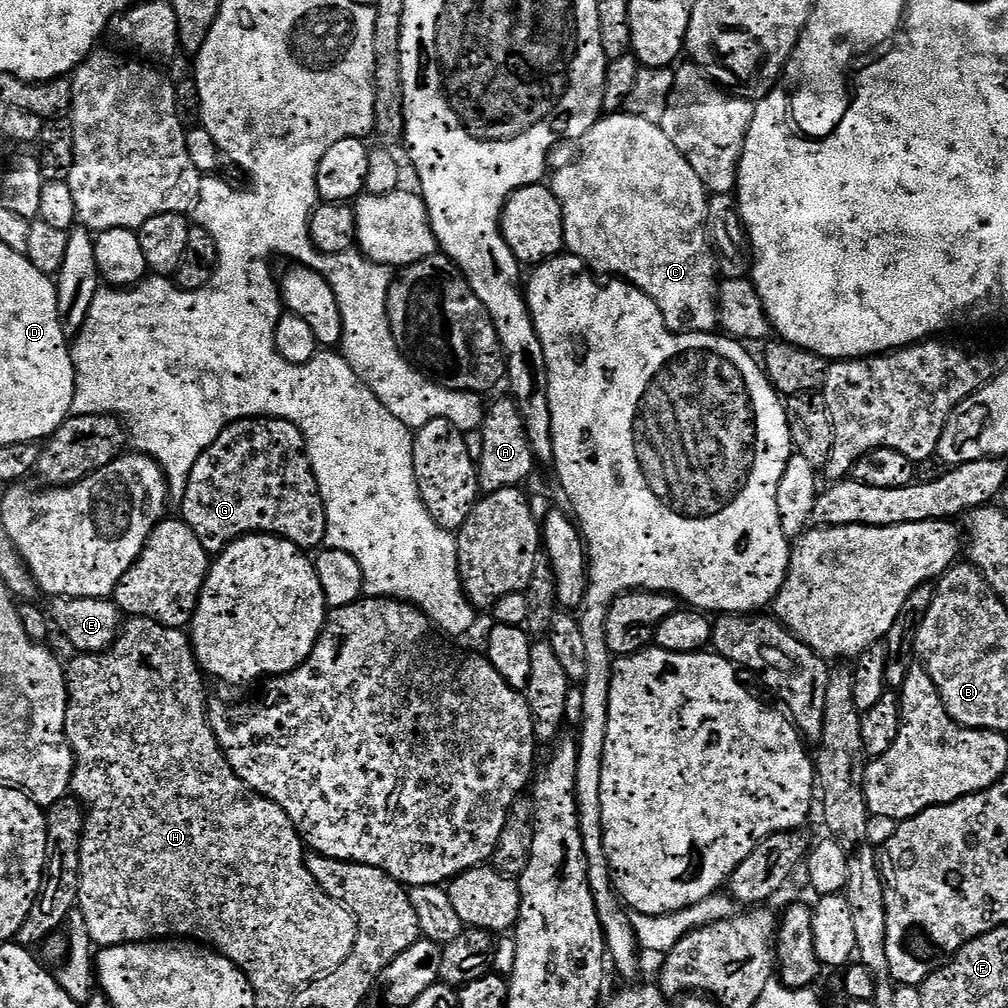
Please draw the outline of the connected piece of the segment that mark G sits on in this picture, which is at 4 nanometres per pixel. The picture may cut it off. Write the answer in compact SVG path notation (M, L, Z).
M251 419L251 420L235 420L233 424L228 424L222 430L222 434L218 434L218 438L210 447L202 454L202 458L198 458L198 462L194 462L194 470L188 479L188 485L184 491L184 499L179 501L178 508L181 508L182 518L190 526L190 530L194 530L194 534L198 534L198 538L202 542L202 546L209 554L219 554L228 547L229 544L239 540L241 536L251 536L253 534L263 534L265 536L280 536L284 540L294 542L298 547L311 550L311 548L319 549L324 544L324 535L326 534L326 510L322 502L322 494L318 490L318 482L314 478L314 470L312 463L308 461L308 454L304 447L304 435L300 433L300 428L294 426L290 422L275 419Z

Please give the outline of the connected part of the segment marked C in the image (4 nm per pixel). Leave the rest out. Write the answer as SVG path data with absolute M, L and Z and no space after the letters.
M621 110L605 115L596 121L595 126L578 141L580 157L573 164L564 164L556 173L550 176L550 187L562 206L562 218L564 219L564 247L571 255L584 261L589 268L597 273L609 272L609 277L619 278L621 281L632 284L638 290L642 290L658 306L660 317L664 319L664 325L671 332L710 332L715 333L718 328L718 261L708 234L708 201L710 193L705 188L702 178L694 174L694 166L682 158L678 146L666 138L666 134L660 129L659 123L647 121L646 118L632 116L631 113Z

